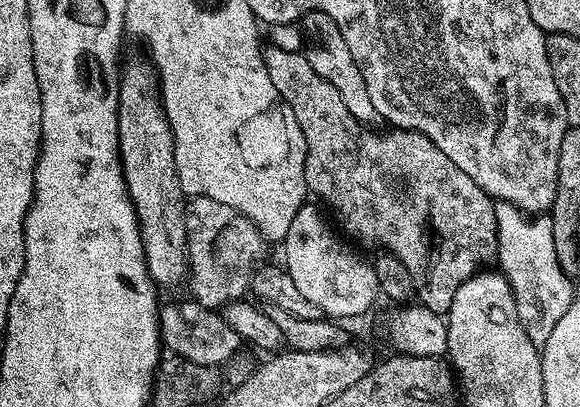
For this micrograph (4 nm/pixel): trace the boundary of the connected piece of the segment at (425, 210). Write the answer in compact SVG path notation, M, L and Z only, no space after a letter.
M271 45L265 46L263 53L266 73L270 73L274 89L278 89L286 105L290 105L306 137L306 185L309 192L313 196L316 194L315 198L329 212L332 210L336 214L335 222L345 236L377 243L380 249L386 249L387 254L398 257L398 261L410 269L410 277L414 277L415 298L434 313L447 316L454 293L458 293L458 285L496 259L496 203L492 197L470 181L470 177L466 177L466 173L462 173L462 169L458 169L458 165L454 165L454 161L450 161L430 137L399 129L388 129L385 135L375 135L371 126L360 123L349 113L338 89L310 69L307 54L300 51L286 53L286 49Z

